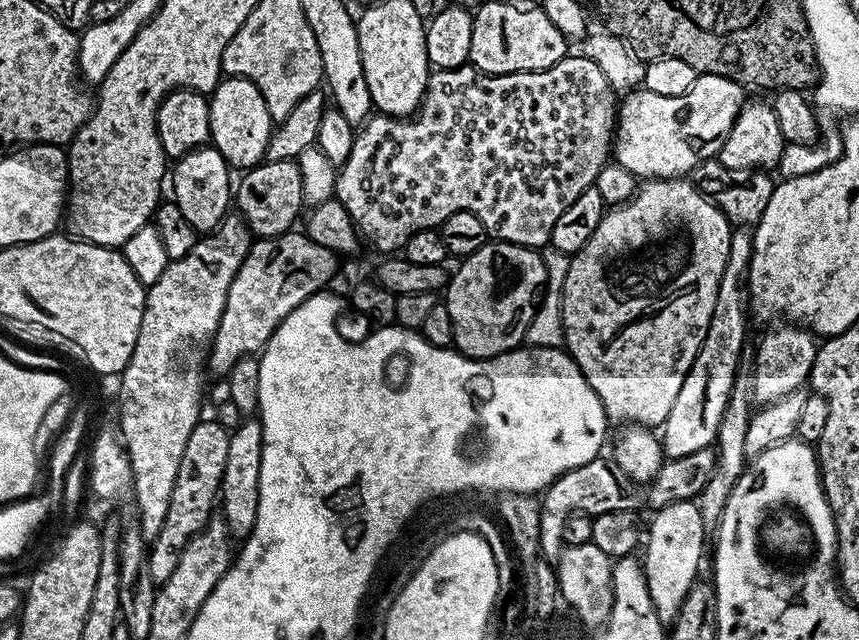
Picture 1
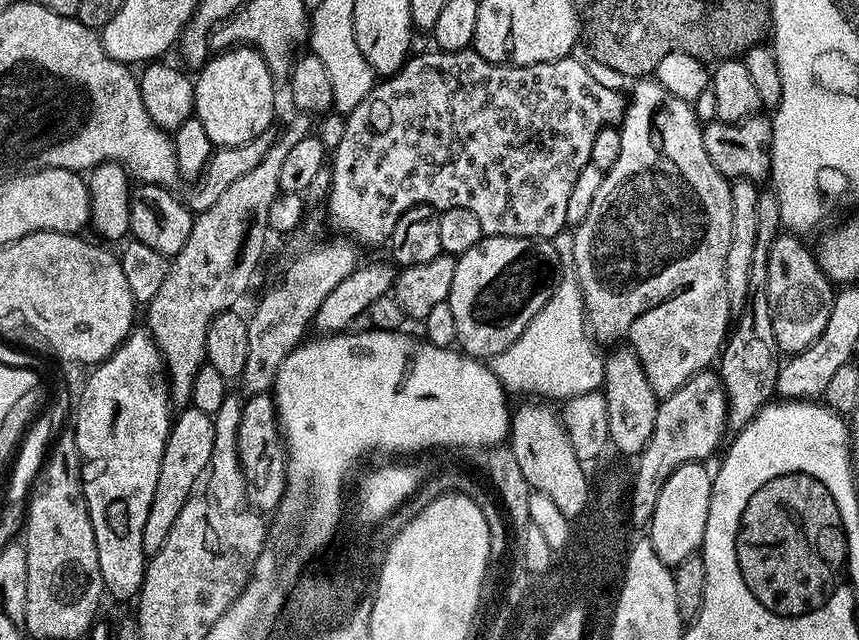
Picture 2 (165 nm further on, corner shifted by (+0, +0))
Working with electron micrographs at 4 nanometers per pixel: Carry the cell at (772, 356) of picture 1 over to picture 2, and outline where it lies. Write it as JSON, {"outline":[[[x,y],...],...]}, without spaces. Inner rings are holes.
{"outline":[[[781,231],[770,246],[770,266],[766,270],[766,291],[770,298],[770,318],[774,318],[774,338],[778,342],[781,353],[795,354],[806,350],[826,330],[826,322],[830,319],[830,306],[834,295],[833,281],[820,268],[813,249],[803,244],[799,235],[791,231]]]}

